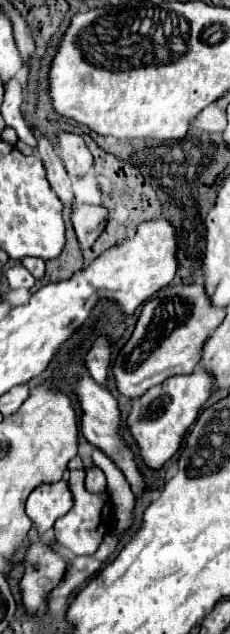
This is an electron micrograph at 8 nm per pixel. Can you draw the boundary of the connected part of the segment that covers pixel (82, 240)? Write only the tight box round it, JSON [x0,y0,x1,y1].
[71,205,107,249]

